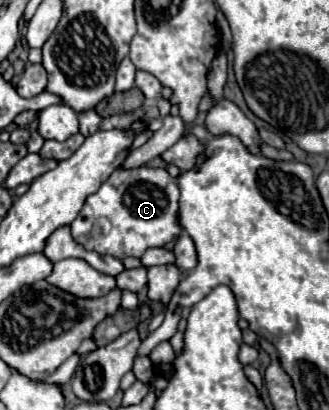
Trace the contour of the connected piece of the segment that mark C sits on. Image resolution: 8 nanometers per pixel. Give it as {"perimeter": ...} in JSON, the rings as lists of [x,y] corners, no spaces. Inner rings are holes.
{"perimeter":[[[141,166],[135,170],[115,170],[99,192],[85,200],[79,216],[71,222],[71,232],[87,250],[109,254],[119,260],[125,256],[139,258],[145,248],[165,246],[183,232],[177,220],[177,200],[179,188],[163,168]]]}

